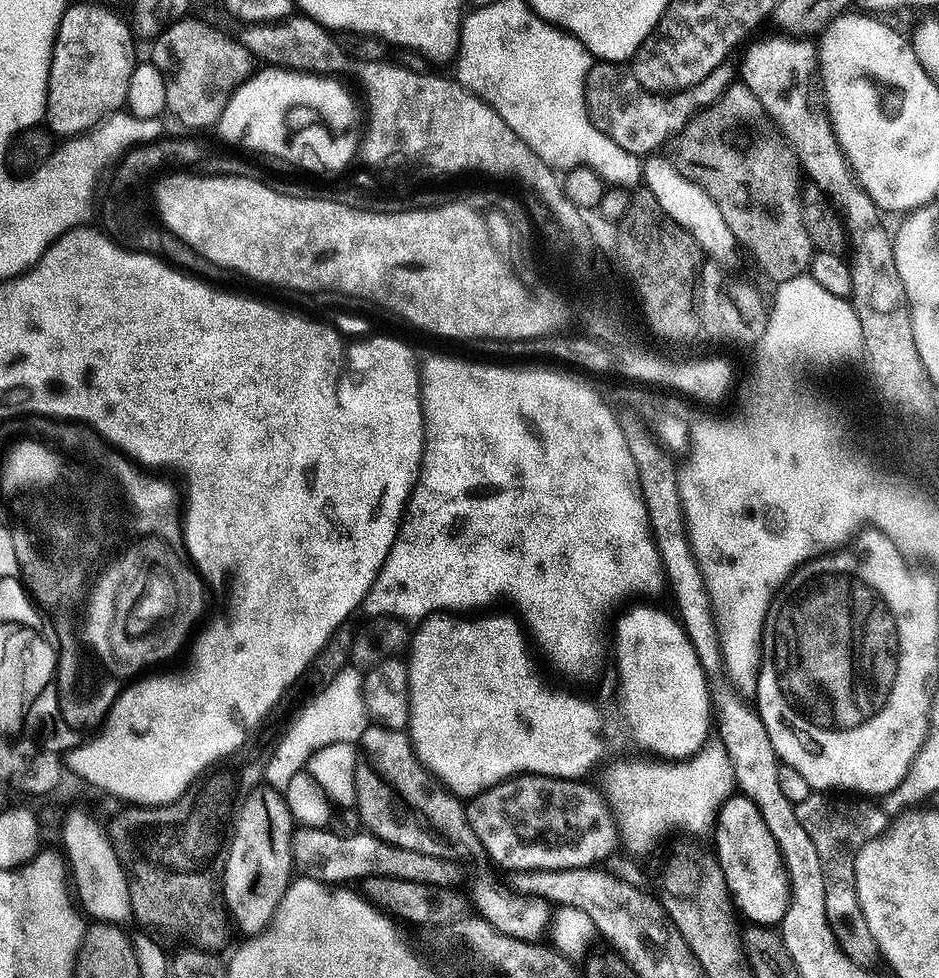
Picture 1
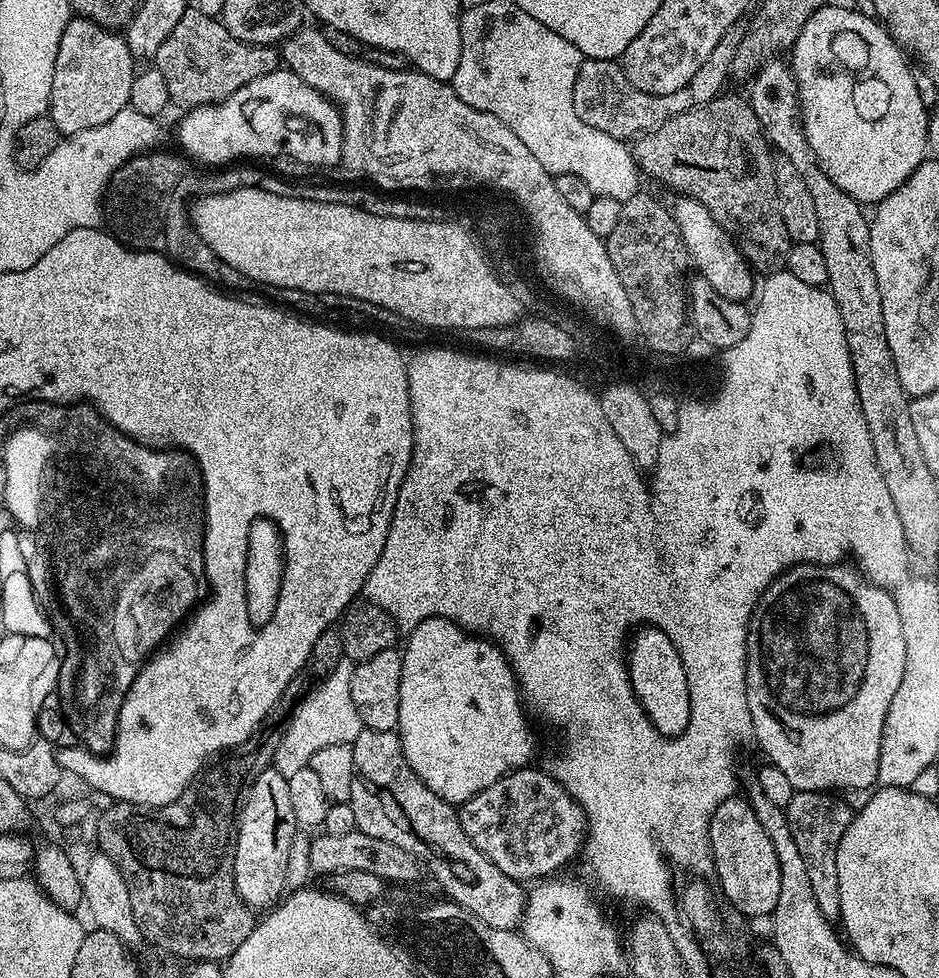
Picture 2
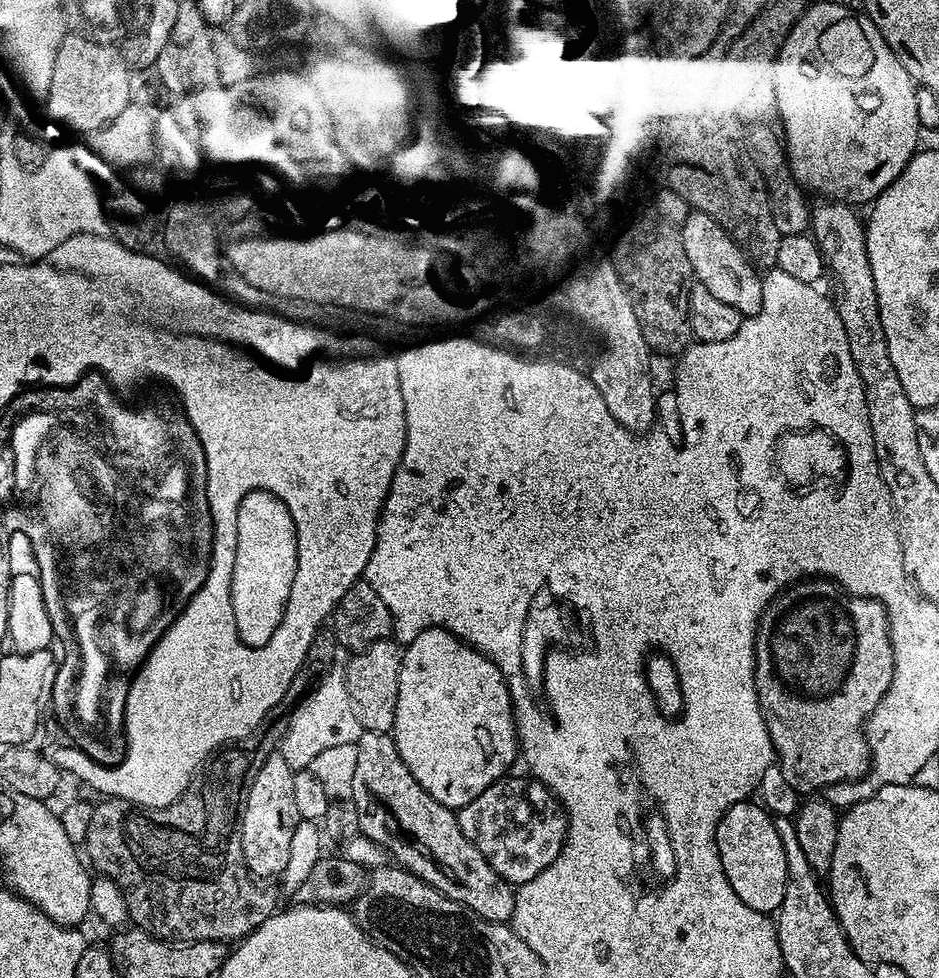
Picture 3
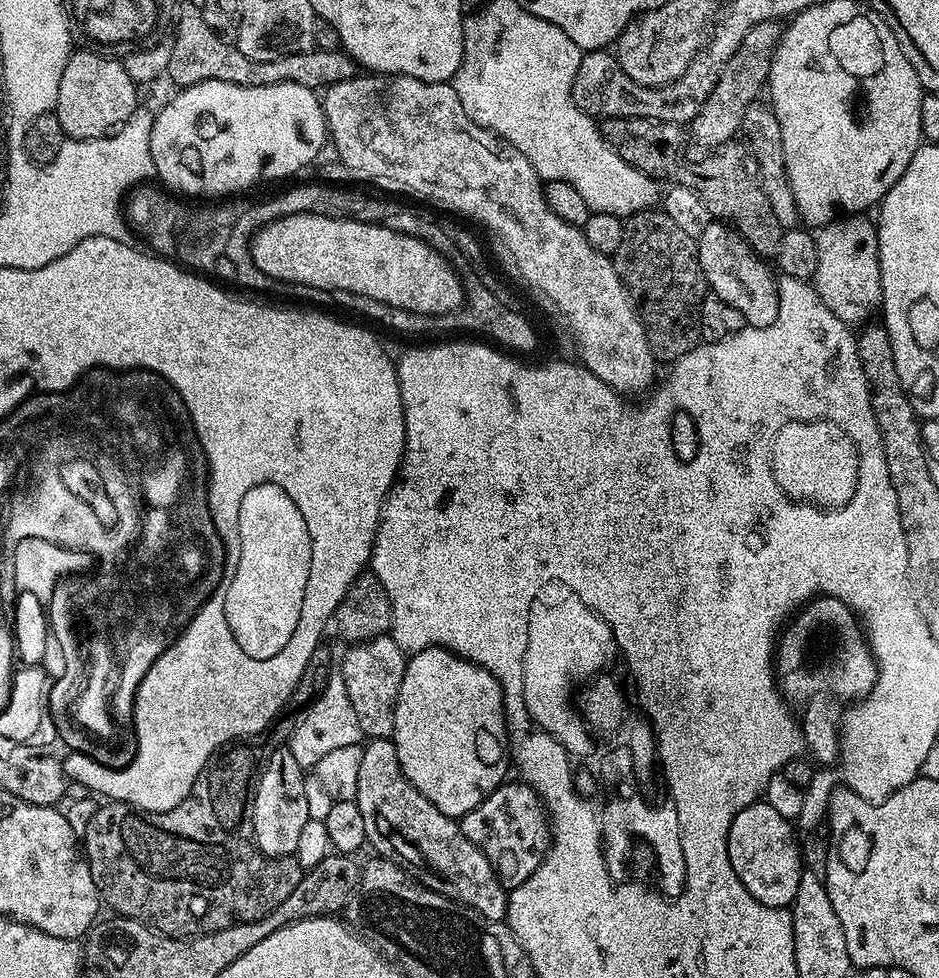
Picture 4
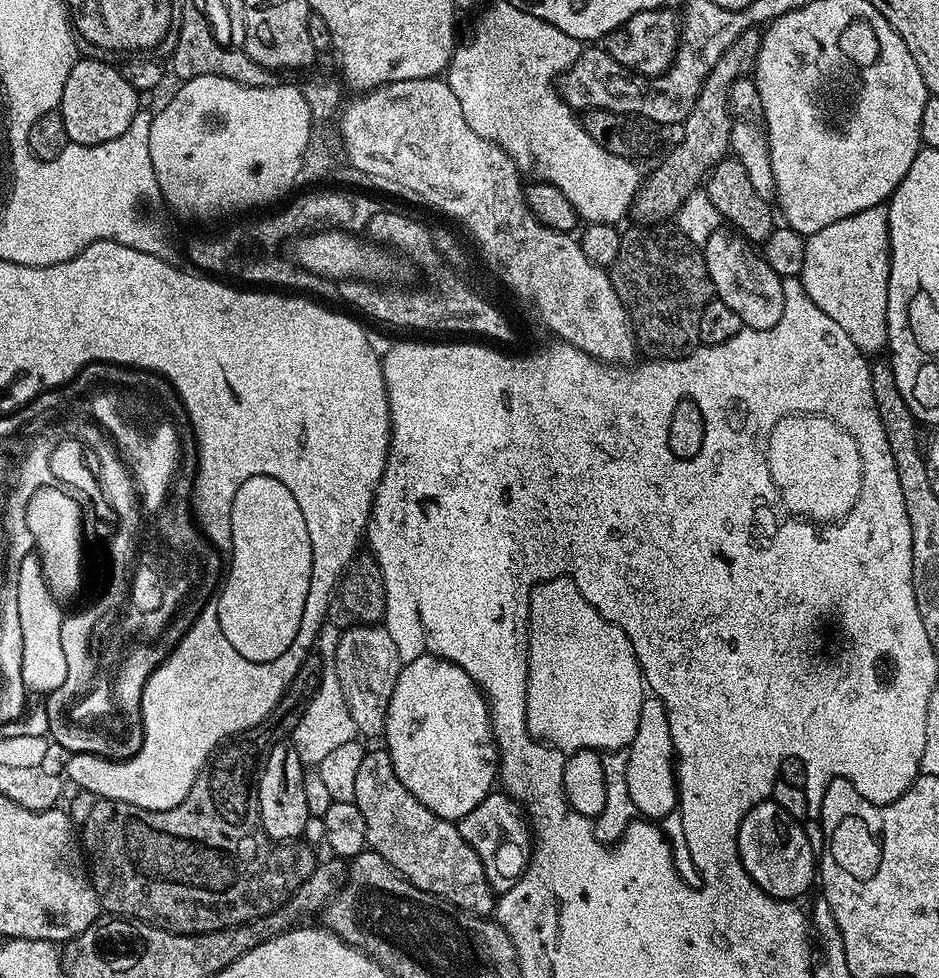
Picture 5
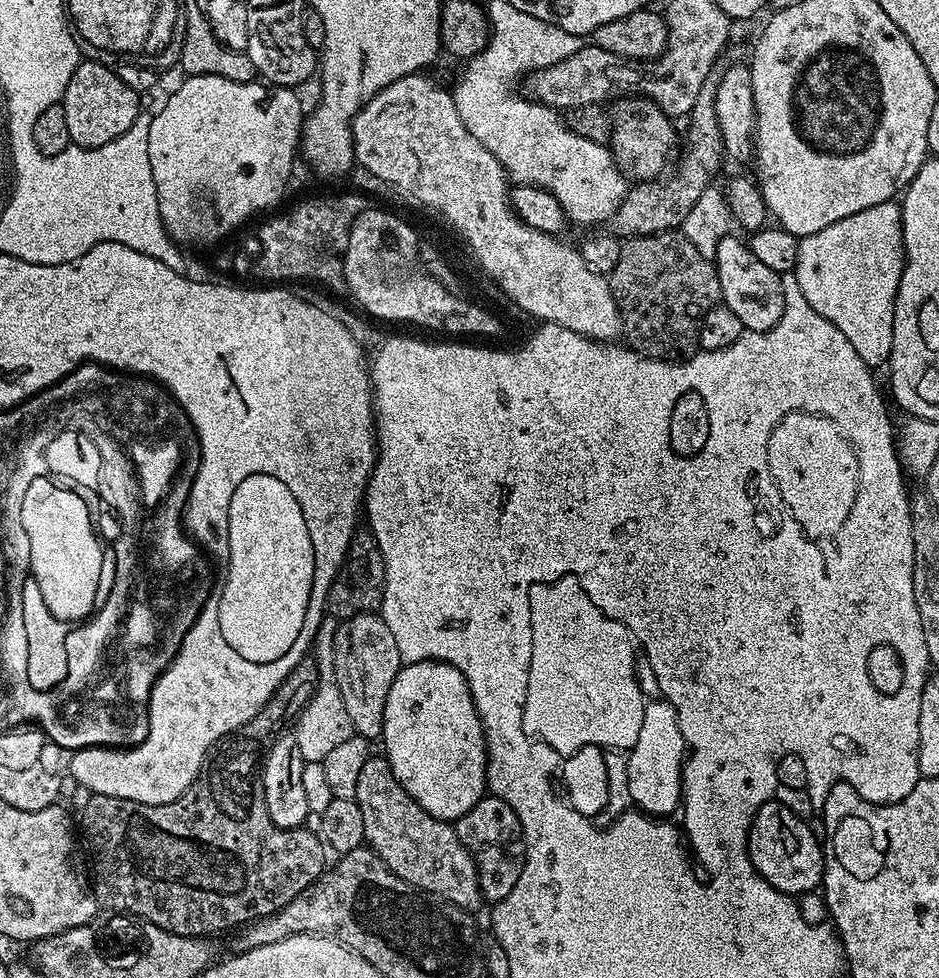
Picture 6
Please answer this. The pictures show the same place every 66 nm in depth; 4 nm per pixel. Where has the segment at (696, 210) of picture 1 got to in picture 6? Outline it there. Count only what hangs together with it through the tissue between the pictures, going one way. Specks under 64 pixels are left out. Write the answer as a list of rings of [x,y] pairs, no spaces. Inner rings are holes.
[[[729,234],[716,247],[715,261],[720,278],[722,300],[725,307],[734,310],[750,332],[768,332],[781,321],[787,304],[786,286],[781,273],[770,270],[758,261],[751,247]]]

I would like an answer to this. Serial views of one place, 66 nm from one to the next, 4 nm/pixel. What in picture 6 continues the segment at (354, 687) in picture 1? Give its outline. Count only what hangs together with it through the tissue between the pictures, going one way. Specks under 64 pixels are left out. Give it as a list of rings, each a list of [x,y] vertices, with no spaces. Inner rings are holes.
[[[325,618],[318,626],[314,641],[314,659],[320,671],[318,686],[314,690],[310,702],[294,721],[294,733],[304,761],[323,761],[326,754],[330,754],[330,750],[334,750],[341,742],[346,742],[346,738],[354,735],[350,714],[346,714],[346,706],[342,702],[342,690],[338,690],[338,678],[334,670],[336,625],[335,619]]]

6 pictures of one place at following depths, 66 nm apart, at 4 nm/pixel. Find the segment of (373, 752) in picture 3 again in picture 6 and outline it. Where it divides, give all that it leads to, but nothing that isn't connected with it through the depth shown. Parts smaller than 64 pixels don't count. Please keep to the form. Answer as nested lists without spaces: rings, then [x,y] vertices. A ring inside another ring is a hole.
[[[369,755],[368,761],[363,764],[362,770],[358,774],[355,801],[362,810],[364,839],[367,847],[378,853],[382,862],[395,876],[444,904],[453,904],[455,907],[470,912],[483,906],[484,899],[474,866],[474,858],[470,858],[466,846],[462,846],[455,827],[449,821],[439,820],[426,814],[426,810],[422,810],[422,806],[418,806],[418,802],[414,802],[414,798],[410,798],[410,794],[406,794],[406,790],[398,782],[398,778],[394,778],[392,768],[383,755]]]

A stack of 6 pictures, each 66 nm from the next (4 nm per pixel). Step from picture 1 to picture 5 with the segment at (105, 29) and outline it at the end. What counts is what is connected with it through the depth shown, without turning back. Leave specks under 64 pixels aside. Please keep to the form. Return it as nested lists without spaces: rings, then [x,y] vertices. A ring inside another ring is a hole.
[[[80,58],[73,64],[60,92],[58,111],[73,144],[100,144],[116,139],[134,121],[138,111],[138,92],[123,76],[121,69],[107,59]]]

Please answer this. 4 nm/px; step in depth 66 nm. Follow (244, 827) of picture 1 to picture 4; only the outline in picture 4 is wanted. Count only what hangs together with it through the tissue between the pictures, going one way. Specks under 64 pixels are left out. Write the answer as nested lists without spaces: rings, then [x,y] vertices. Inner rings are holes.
[[[278,746],[267,757],[252,796],[252,832],[256,847],[269,858],[293,855],[301,831],[310,820],[304,793],[305,771],[287,746]]]

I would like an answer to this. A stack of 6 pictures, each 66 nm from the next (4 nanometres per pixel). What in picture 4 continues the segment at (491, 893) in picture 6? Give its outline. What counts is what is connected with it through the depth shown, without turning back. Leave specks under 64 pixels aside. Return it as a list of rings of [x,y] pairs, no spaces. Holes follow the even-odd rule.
[[[505,782],[490,793],[482,803],[474,806],[466,815],[459,817],[462,834],[486,854],[490,866],[505,889],[517,888],[544,861],[548,846],[552,843],[550,816],[543,800],[529,784]]]

